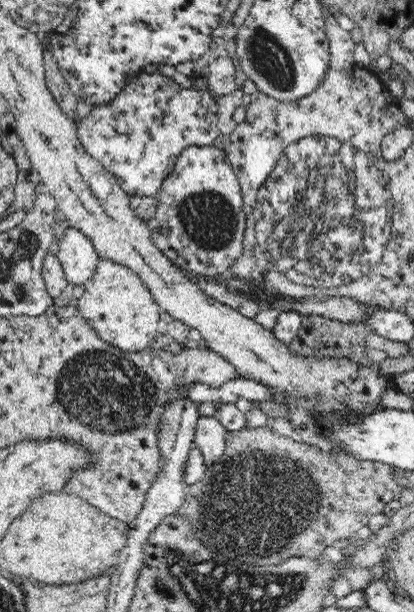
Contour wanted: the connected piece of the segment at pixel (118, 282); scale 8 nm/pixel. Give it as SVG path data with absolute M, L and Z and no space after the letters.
M99 257L95 273L84 283L84 291L78 300L78 310L91 329L107 343L125 352L138 352L155 339L159 325L159 307L143 280L126 265Z

